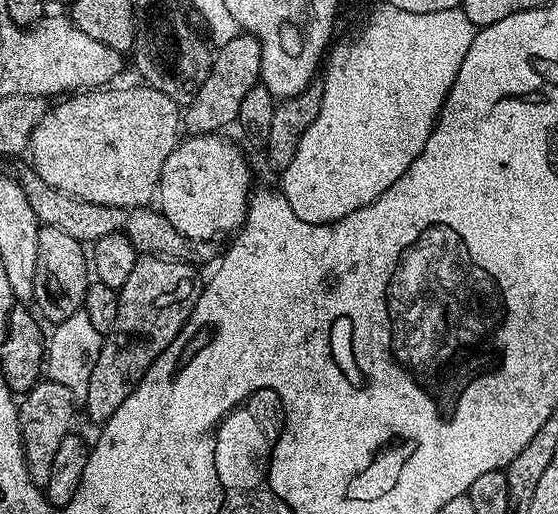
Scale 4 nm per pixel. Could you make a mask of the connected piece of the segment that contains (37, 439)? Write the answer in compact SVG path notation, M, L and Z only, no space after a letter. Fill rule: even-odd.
M40 380L22 395L18 403L23 459L29 476L40 488L46 487L49 472L53 468L53 455L57 453L61 440L65 440L65 436L72 433L71 421L75 418L75 402L76 399L69 392L69 388L65 388L65 384Z

